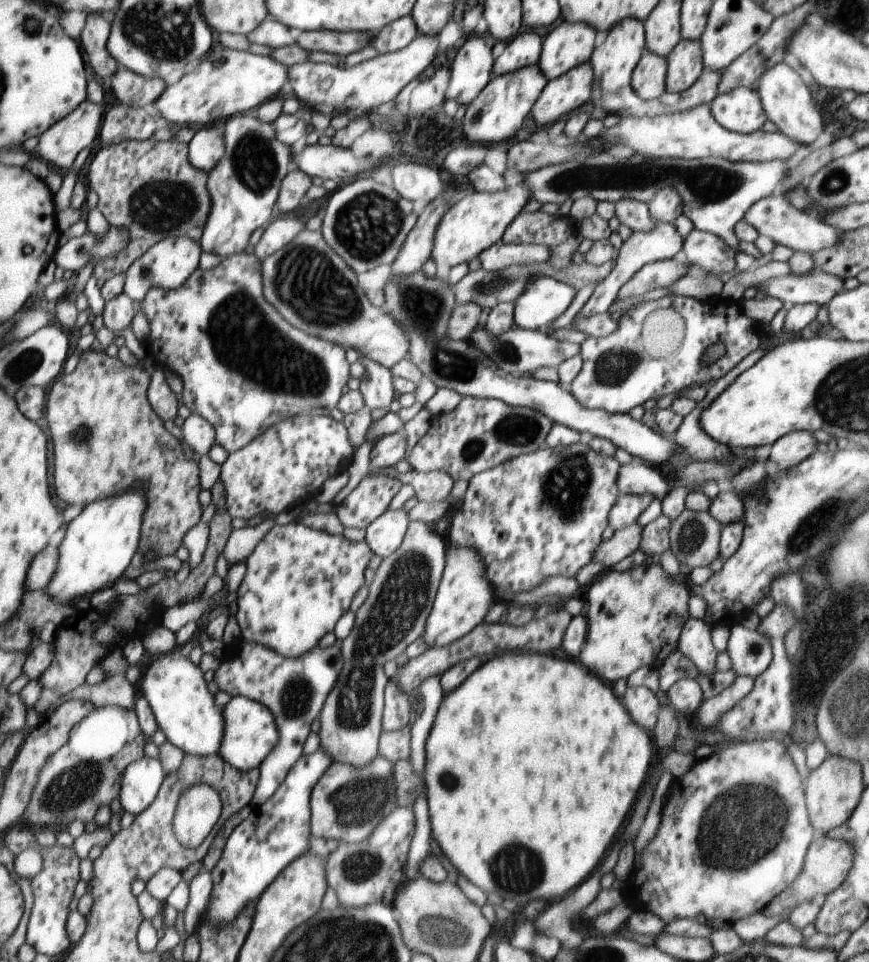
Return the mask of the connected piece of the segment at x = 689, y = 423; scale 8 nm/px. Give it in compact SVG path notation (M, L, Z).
M706 392L705 396L695 403L693 410L684 416L683 423L680 425L680 428L677 428L672 437L673 442L689 455L688 459L695 460L695 462L709 462L711 460L727 462L727 460L733 460L734 458L731 452L728 451L728 446L715 442L699 426L701 412L715 398L717 396L711 396L709 392Z

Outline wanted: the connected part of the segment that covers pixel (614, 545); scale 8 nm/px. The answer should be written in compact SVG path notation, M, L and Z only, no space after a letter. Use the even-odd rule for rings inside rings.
M633 523L620 530L615 530L611 538L601 540L597 548L593 550L593 562L601 562L605 570L615 566L620 560L633 552L639 551L639 540L641 540L641 526Z

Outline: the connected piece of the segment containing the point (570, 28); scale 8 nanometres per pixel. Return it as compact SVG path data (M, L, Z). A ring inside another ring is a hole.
M562 21L545 36L544 47L541 48L540 63L536 66L544 74L545 80L555 79L579 64L587 62L591 50L593 50L593 28L583 22L569 24Z

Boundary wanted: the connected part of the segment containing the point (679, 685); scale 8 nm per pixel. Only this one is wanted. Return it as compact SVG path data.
M691 678L677 680L665 692L666 700L682 715L694 717L702 701L699 683Z

